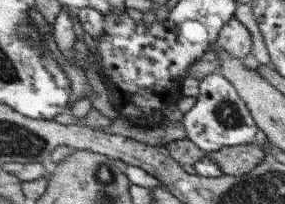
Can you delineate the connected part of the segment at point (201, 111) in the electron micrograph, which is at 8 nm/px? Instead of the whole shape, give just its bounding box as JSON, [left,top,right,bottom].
[183,73,255,152]

